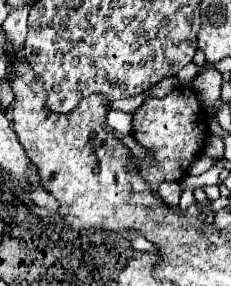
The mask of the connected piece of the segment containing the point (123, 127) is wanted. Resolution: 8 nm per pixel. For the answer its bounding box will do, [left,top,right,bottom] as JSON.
[107,109,131,135]

